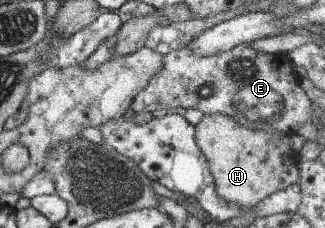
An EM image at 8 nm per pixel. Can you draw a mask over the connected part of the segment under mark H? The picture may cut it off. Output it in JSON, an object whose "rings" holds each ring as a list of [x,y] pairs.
{"rings":[[[216,113],[216,114],[204,114],[203,119],[199,121],[196,125],[196,140],[197,145],[201,148],[201,151],[204,153],[206,160],[208,161],[211,173],[214,177],[216,192],[219,196],[223,199],[226,199],[229,203],[237,204],[241,208],[253,207],[258,201],[261,201],[263,198],[270,196],[273,192],[285,189],[290,185],[298,183],[300,179],[300,169],[299,169],[299,152],[295,151],[292,148],[292,138],[293,134],[287,132],[281,132],[279,129],[276,128],[269,128],[266,129],[251,129],[251,127],[245,127],[245,123],[239,122],[238,116],[231,116],[225,115],[224,113]]]}

